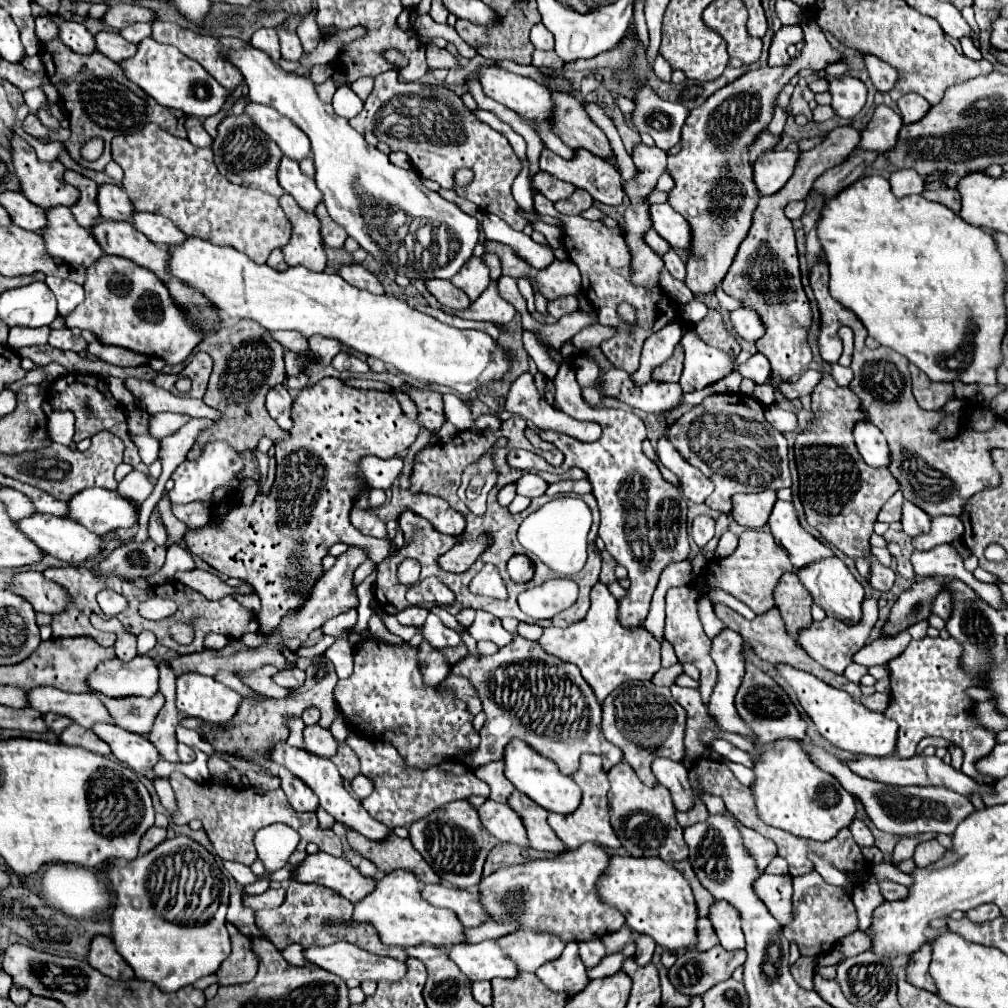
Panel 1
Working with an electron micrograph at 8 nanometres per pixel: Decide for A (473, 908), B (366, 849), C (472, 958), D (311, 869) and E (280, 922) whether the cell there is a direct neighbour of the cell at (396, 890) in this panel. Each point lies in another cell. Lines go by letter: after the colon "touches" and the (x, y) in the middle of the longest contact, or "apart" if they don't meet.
A: touches (442, 907)
B: touches (405, 871)
C: touches (457, 944)
D: touches (369, 892)
E: touches (353, 918)

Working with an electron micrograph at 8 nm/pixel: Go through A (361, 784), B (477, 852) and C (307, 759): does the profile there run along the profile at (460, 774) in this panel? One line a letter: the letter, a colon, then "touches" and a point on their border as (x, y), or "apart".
A: touches (372, 785)
B: touches (436, 809)
C: touches (374, 817)

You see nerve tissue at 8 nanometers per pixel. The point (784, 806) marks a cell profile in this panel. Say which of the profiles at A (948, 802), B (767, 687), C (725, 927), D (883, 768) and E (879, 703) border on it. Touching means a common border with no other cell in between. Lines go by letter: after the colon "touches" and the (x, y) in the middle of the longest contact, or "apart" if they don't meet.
A: touches (825, 772)
B: touches (780, 739)
C: apart
D: apart
E: apart

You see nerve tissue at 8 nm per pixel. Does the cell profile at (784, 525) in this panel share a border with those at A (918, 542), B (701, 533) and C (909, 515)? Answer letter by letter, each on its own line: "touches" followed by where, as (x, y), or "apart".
A: apart
B: apart
C: apart

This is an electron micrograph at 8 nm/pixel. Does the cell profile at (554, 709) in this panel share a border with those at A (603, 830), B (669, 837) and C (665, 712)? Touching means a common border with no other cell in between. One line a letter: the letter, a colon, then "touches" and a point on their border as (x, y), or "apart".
A: touches (591, 753)
B: touches (614, 765)
C: touches (605, 736)

